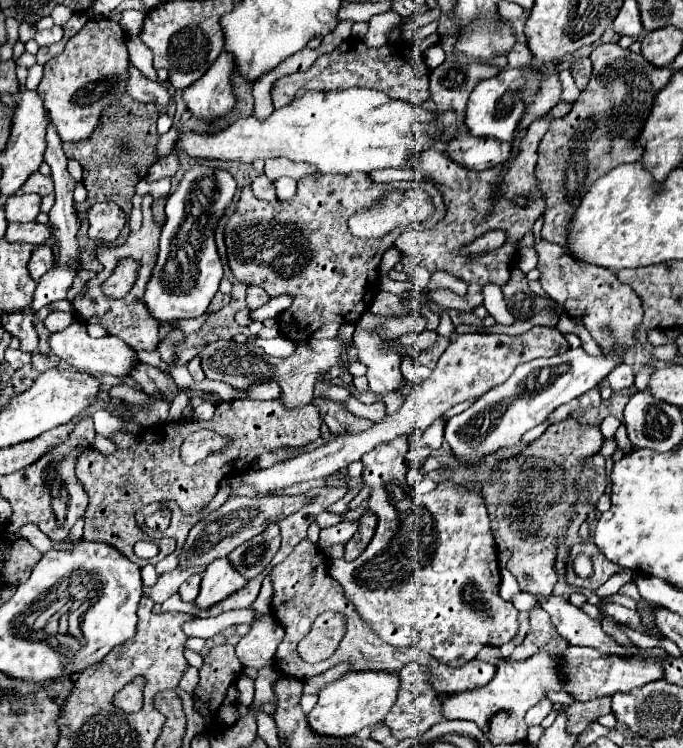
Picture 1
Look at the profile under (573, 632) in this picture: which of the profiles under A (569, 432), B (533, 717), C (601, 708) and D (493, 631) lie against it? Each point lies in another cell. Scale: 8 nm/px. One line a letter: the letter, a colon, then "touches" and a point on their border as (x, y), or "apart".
A: touches (543, 595)
B: apart
C: apart
D: apart

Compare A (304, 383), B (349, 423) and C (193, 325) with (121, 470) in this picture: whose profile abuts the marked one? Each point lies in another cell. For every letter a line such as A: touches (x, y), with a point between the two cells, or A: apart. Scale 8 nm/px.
A: touches (290, 406)
B: touches (318, 411)
C: apart

